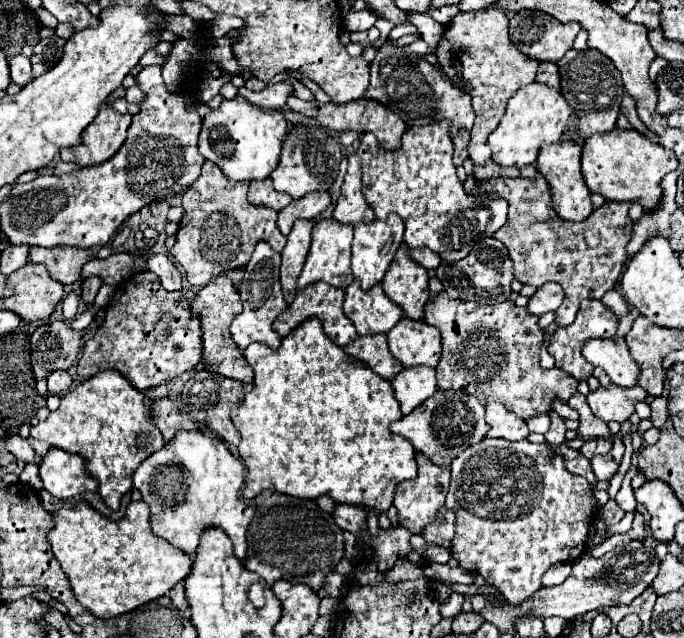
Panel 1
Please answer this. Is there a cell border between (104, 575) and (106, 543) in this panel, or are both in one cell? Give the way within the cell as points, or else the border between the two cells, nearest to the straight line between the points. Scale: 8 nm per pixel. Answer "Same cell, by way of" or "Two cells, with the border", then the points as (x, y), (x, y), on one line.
Same cell, by way of (102, 573)

